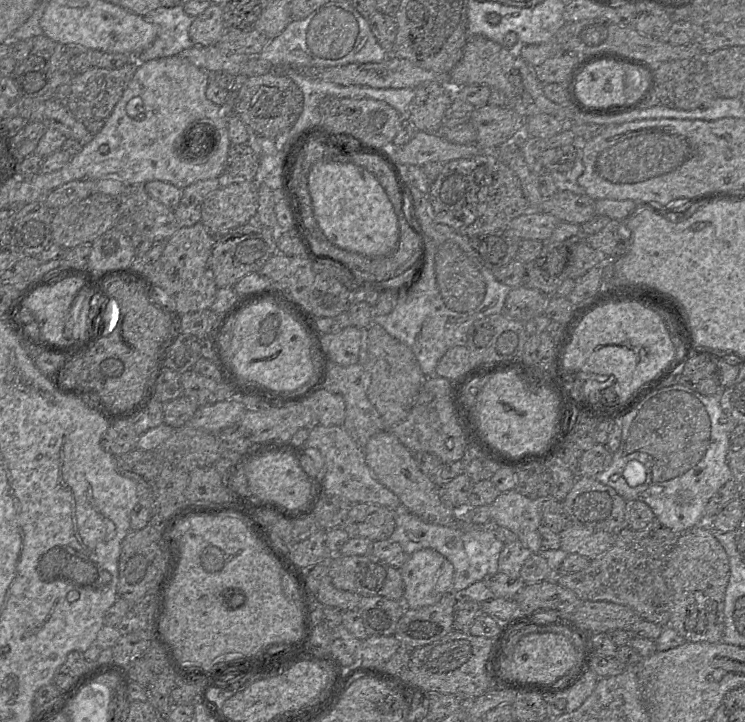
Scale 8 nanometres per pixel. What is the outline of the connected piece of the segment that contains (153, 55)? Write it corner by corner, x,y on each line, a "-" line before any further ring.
160,6
143,17
157,26
158,34
147,49
133,56
137,62
177,56
194,45
189,36
193,18
184,11
183,6

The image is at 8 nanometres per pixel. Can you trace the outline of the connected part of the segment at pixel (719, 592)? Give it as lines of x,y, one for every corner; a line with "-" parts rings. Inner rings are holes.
708,521
679,533
664,562
663,578
669,592
669,627
688,642
721,642
725,591
729,581
728,556
714,537

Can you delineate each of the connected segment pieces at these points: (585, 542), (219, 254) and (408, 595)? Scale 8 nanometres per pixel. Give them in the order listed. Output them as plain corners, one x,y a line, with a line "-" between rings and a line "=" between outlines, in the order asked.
571,524
559,534
561,549
568,554
579,554
592,560
614,545
615,533
=
249,221
222,237
215,237
214,247
208,258
208,269
217,287
233,287
247,274
259,272
266,261
277,252
277,232
277,228
=
424,548
408,555
399,570
404,583
402,602
406,608
434,605
452,590
454,566
434,549

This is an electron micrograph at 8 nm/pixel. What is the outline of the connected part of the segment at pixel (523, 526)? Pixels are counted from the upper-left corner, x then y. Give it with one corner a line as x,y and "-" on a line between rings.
513,489
499,493
491,506
491,524
513,531
523,546
539,553
542,544
539,528
542,525
541,501
535,501

